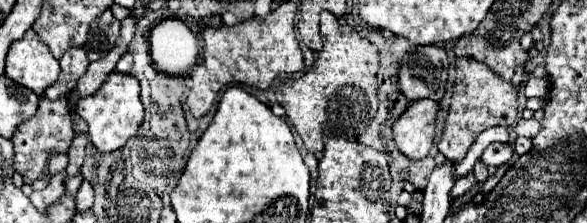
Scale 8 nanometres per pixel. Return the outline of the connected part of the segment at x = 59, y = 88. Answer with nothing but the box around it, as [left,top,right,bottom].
[44,47,90,101]

